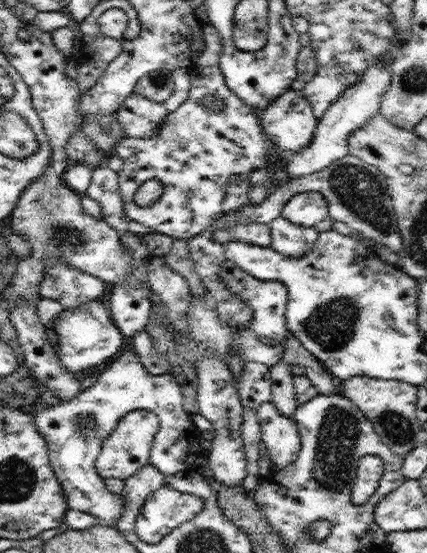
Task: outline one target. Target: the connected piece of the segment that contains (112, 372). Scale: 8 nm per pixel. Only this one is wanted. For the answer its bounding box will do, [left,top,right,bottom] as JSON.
[30,345,206,527]

